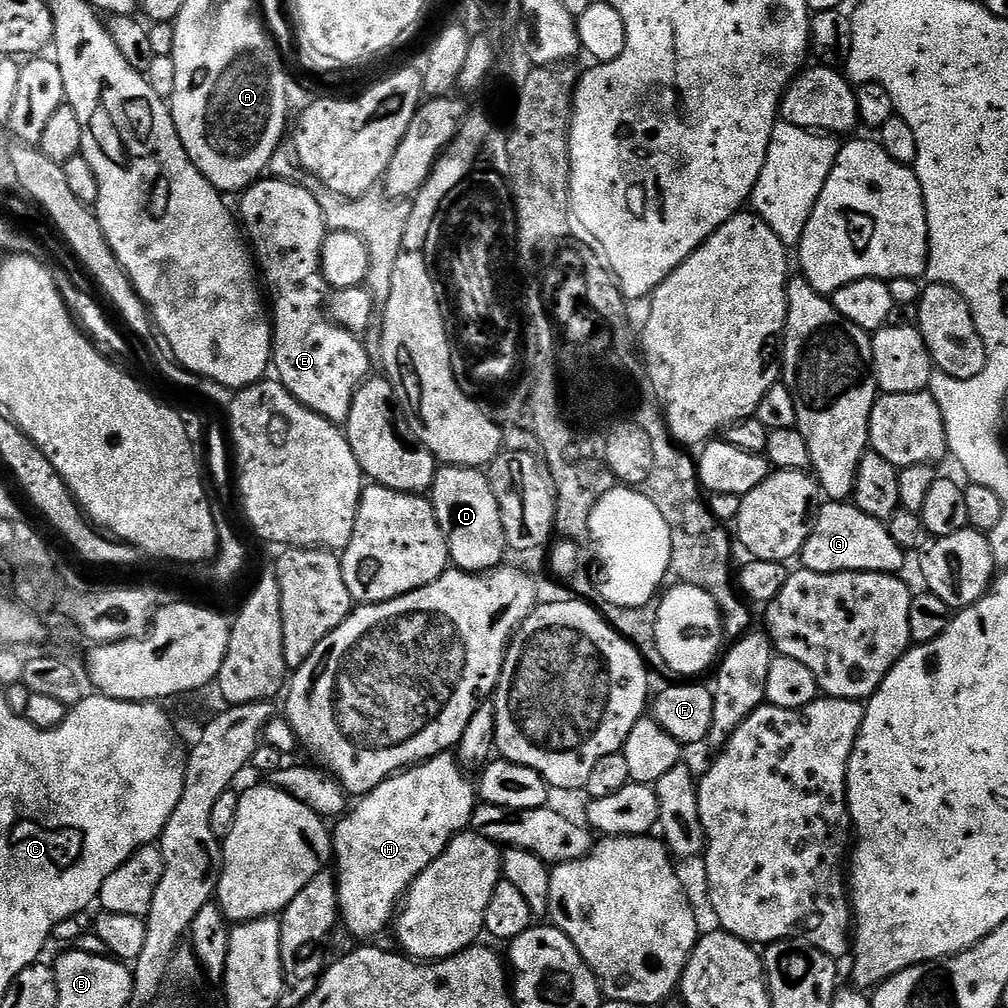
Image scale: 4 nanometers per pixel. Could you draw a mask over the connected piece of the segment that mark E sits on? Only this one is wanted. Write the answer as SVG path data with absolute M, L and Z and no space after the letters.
M275 178L257 180L255 184L239 193L238 200L238 220L254 253L263 287L270 297L272 364L275 375L284 388L290 390L290 394L294 394L294 398L298 398L302 406L306 406L306 410L322 414L322 418L326 418L332 424L347 425L350 402L361 384L368 379L373 368L372 360L368 357L368 348L360 341L363 339L357 333L346 330L341 324L336 323L325 307L330 289L327 278L320 271L320 255L330 229L324 221L322 206L318 206L318 198L314 198L314 194L310 194L310 190L306 190L302 185Z

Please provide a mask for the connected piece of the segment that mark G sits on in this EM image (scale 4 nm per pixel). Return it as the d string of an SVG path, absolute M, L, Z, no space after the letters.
M852 502L821 503L810 530L810 538L806 538L806 546L800 551L798 560L807 571L830 574L831 572L891 572L899 573L904 564L905 549L894 542L888 533L885 521L870 518L870 514L862 514Z

